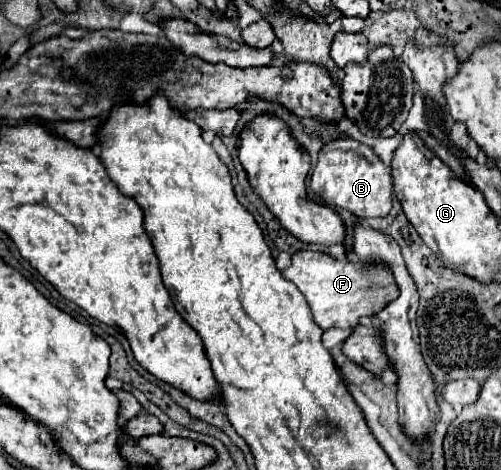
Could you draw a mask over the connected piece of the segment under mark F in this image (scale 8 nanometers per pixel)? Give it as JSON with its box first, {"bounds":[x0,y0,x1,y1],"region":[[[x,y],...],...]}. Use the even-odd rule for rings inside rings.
{"bounds":[282,249,398,329],"region":[[[302,249],[292,257],[292,267],[282,271],[282,275],[292,281],[300,293],[306,297],[314,323],[320,329],[328,327],[350,327],[354,329],[360,323],[360,317],[376,315],[386,307],[386,303],[398,297],[398,287],[392,271],[386,263],[370,261],[368,265],[352,263],[350,259],[336,259],[324,251]]]}

